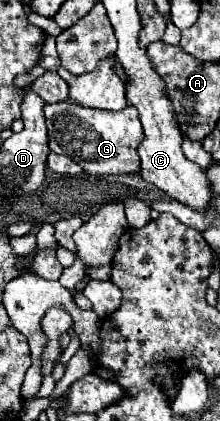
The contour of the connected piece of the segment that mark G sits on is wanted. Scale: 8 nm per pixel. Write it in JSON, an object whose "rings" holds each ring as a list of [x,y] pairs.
{"rings":[[[64,99],[46,105],[44,113],[48,125],[50,151],[58,155],[70,155],[86,173],[112,175],[140,171],[140,159],[136,149],[144,135],[136,107],[128,105],[122,111],[96,111],[92,107],[80,107],[78,103]]]}

